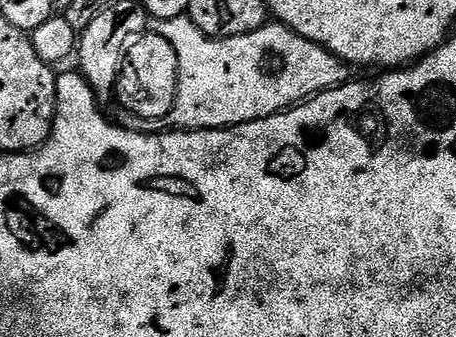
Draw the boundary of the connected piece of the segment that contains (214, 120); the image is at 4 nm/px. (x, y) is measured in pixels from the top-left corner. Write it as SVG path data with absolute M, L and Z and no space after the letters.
M188 17L162 19L156 24L155 31L165 37L174 46L176 56L178 57L177 100L174 101L174 108L171 109L167 118L168 126L178 131L219 131L227 127L239 127L240 124L237 122L237 119L240 119L242 123L250 123L256 120L253 115L256 115L258 119L266 119L267 117L276 115L273 107L279 108L280 112L287 111L290 107L304 100L311 99L314 95L320 95L321 92L328 91L330 87L340 87L341 84L350 82L351 79L351 75L349 75L351 67L345 60L337 55L333 55L326 47L321 47L319 44L310 41L310 39L304 39L302 35L296 35L290 27L276 21L261 27L255 33L247 33L243 37L231 37L230 39L212 39L211 37L207 37Z

